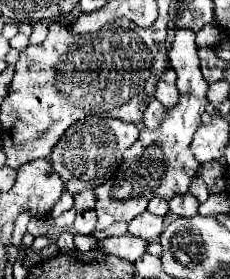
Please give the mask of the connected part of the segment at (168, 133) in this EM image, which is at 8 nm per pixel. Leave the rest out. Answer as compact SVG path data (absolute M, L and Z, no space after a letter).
M178 29L170 47L170 67L178 73L178 89L180 89L180 103L170 109L164 123L156 131L144 129L136 145L124 153L124 161L120 167L118 177L108 179L108 183L96 189L96 213L98 213L98 231L108 229L112 223L118 221L132 221L136 215L146 211L146 205L152 197L170 199L176 193L186 193L192 177L196 177L198 161L190 151L190 143L194 131L200 127L200 115L206 111L208 105L208 83L200 73L198 53L196 53L196 33L192 29Z

